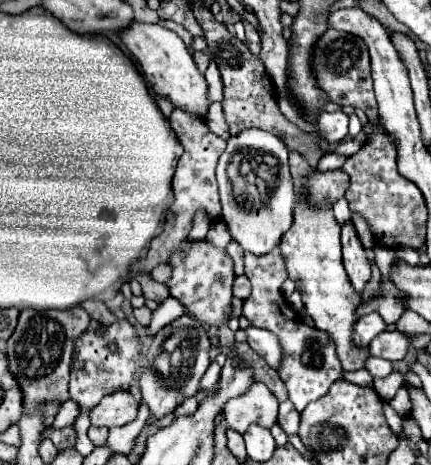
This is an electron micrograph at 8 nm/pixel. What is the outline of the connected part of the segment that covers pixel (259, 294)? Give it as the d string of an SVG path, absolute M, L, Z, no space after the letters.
M279 249L269 251L265 257L253 257L253 253L245 253L245 275L251 281L251 295L243 301L243 315L251 321L253 327L269 329L275 333L283 347L283 365L281 379L287 385L289 399L297 411L303 411L307 403L323 397L331 383L341 379L341 363L337 361L337 351L333 347L333 339L325 331L317 331L317 327L309 327L299 323L293 315L297 315L291 307L285 305L281 285L287 279L285 263Z

